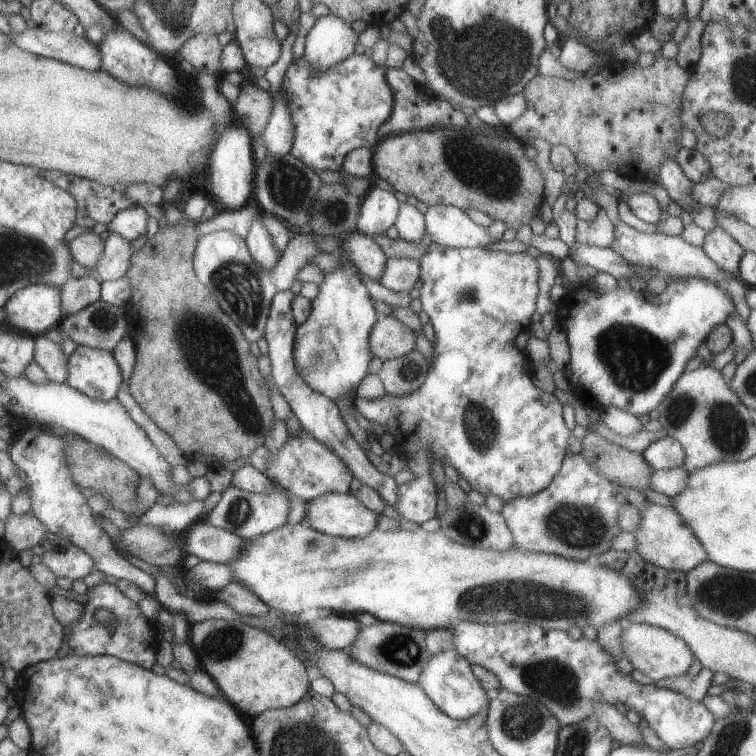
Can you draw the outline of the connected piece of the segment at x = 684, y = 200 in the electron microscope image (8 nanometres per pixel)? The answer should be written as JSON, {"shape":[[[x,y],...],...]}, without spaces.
{"shape":[[[664,157],[659,165],[658,174],[671,201],[690,212],[697,202],[690,195],[693,182],[684,175],[682,168],[671,157]]]}

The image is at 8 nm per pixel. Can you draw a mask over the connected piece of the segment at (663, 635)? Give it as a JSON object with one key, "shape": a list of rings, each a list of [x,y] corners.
{"shape":[[[624,622],[620,641],[624,657],[632,664],[633,669],[650,677],[654,684],[669,677],[684,675],[695,660],[692,650],[682,638],[645,623]]]}

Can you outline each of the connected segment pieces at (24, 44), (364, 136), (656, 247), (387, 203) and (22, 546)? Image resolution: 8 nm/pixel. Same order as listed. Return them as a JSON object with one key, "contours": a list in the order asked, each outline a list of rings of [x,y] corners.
{"contours":[[[[30,28],[18,33],[10,31],[7,38],[22,50],[50,59],[82,68],[86,71],[99,72],[102,65],[102,53],[97,46],[86,39],[85,35],[76,35],[75,32],[55,32]]],[[[351,55],[326,71],[312,69],[303,56],[294,59],[282,88],[295,127],[291,154],[314,171],[340,171],[347,155],[355,149],[373,149],[394,107],[386,67],[375,64],[368,55]]],[[[623,221],[615,224],[615,238],[610,246],[622,259],[640,270],[656,268],[667,277],[701,277],[712,283],[724,284],[724,281],[737,279],[729,271],[715,264],[704,252],[702,247],[696,247],[685,242],[679,236],[666,236],[661,233],[642,233],[627,226]]],[[[372,186],[361,199],[361,212],[357,230],[364,235],[385,235],[395,225],[400,202],[392,192]]],[[[30,512],[16,515],[11,513],[5,523],[4,540],[14,552],[22,552],[36,547],[44,539],[46,526]]]]}

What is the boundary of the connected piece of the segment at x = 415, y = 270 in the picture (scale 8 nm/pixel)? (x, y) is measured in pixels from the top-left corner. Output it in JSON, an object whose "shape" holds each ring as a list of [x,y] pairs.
{"shape":[[[391,257],[388,259],[386,271],[380,285],[395,292],[410,292],[415,288],[420,277],[418,259]]]}

